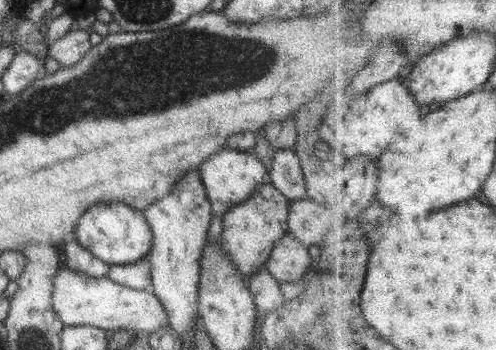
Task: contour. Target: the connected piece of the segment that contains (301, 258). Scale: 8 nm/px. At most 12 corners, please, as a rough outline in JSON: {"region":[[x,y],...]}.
{"region":[[292,233],[270,250],[265,268],[279,282],[297,284],[315,251]]}

